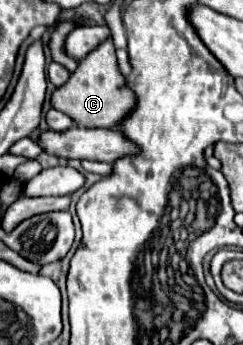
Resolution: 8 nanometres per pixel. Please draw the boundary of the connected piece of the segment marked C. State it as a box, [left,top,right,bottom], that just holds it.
[51,37,135,127]

